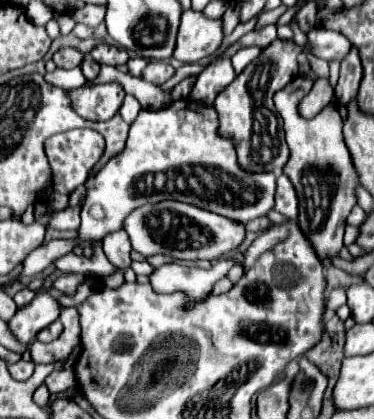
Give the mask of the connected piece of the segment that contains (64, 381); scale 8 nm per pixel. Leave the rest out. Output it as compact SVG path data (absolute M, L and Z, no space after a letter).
M56 370L56 372L50 372L44 380L44 384L48 386L50 392L62 392L70 386L76 386L76 380L74 380L74 372L72 370Z

